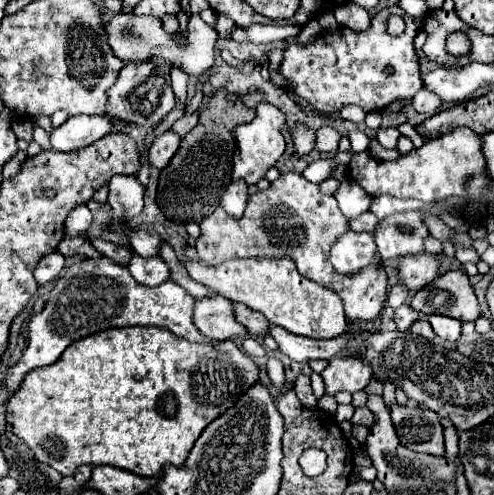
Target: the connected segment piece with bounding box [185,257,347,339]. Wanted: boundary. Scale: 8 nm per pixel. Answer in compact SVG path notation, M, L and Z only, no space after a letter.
M193 259L185 261L185 269L191 279L209 287L213 293L223 295L235 303L243 303L253 311L263 313L273 325L279 325L295 335L313 339L333 339L347 331L347 319L343 313L343 301L329 289L305 279L293 259L233 259L217 267L201 265Z

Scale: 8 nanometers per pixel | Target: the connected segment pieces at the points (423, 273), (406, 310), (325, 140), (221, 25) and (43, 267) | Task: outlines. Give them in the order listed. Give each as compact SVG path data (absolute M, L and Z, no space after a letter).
M421 253L421 255L401 257L397 265L397 275L413 295L439 275L439 255Z
M401 305L395 309L395 323L399 331L407 331L411 323L415 323L417 319L419 319L419 313L413 311L409 305Z
M333 127L317 129L317 149L323 153L335 153L341 135Z
M219 15L219 21L217 21L217 33L219 33L219 37L221 37L221 39L227 39L233 29L235 29L235 23L231 23L229 17Z
M51 251L51 255L45 255L43 263L39 263L39 267L35 269L37 283L43 285L47 281L53 281L59 275L59 271L63 269L63 261L65 261L65 257L59 251Z

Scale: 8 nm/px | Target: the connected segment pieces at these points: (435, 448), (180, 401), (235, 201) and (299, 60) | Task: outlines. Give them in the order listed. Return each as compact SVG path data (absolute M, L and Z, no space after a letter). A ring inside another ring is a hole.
M393 403L391 417L397 429L401 443L407 449L429 453L429 455L445 455L445 439L439 417L423 407L401 407Z
M161 327L107 329L71 343L67 351L63 351L63 355L59 357L59 363L51 363L51 367L43 367L41 371L29 371L23 379L23 387L19 387L19 391L15 391L15 395L11 395L5 401L5 415L7 415L7 423L13 427L13 433L29 445L35 457L41 463L47 463L53 469L57 469L61 475L73 475L75 469L81 465L115 465L141 477L159 477L165 465L181 467L189 451L193 449L197 437L203 433L203 429L219 415L223 415L223 411L227 411L231 403L235 403L239 395L243 395L243 391L249 391L251 385L255 385L257 381L259 381L259 367L251 361L249 355L237 349L237 345L231 339L219 345L203 345L203 343L189 343L185 339L179 339L177 335Z
M241 179L241 181L235 181L227 187L227 191L221 197L221 207L227 211L229 217L241 219L245 205L247 205L247 199L249 199L247 183L243 183L243 179Z
M385 7L373 17L373 23L367 31L355 33L353 29L339 27L335 33L321 33L313 45L287 45L283 51L283 63L279 71L287 77L289 85L295 89L295 93L309 101L319 113L339 113L345 105L359 105L367 113L371 111L383 111L397 99L413 99L413 95L423 87L421 75L419 75L419 57L413 47L413 39L417 35L417 25L411 15L407 15L401 7ZM391 15L399 15L405 21L405 31L397 37L387 33L387 21ZM387 67L393 69L393 73L383 73Z

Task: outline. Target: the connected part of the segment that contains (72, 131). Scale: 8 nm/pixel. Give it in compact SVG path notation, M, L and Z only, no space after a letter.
M107 115L69 117L61 127L51 131L51 145L55 151L77 151L95 143L113 131L113 123Z

